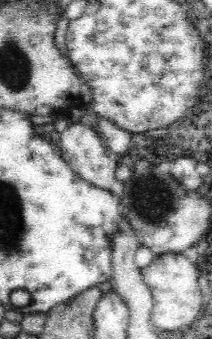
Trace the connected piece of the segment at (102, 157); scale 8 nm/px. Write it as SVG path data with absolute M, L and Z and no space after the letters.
M70 123L60 132L61 154L82 179L110 190L116 178L117 159L108 154L102 137L92 126Z

